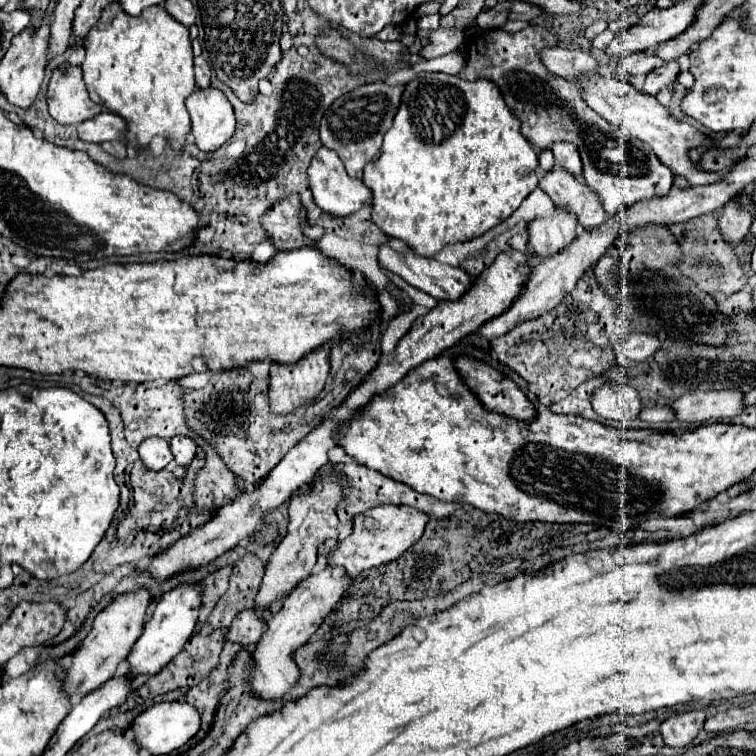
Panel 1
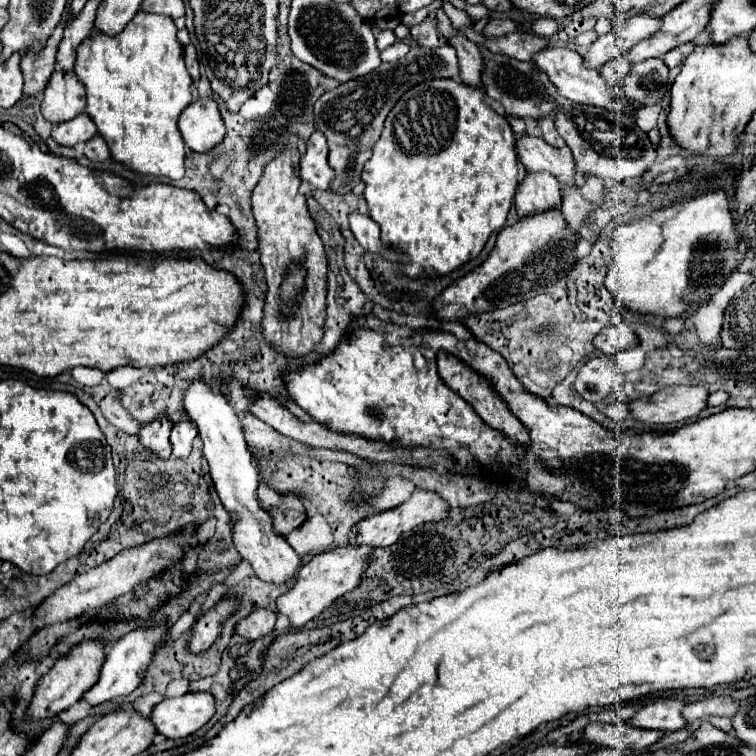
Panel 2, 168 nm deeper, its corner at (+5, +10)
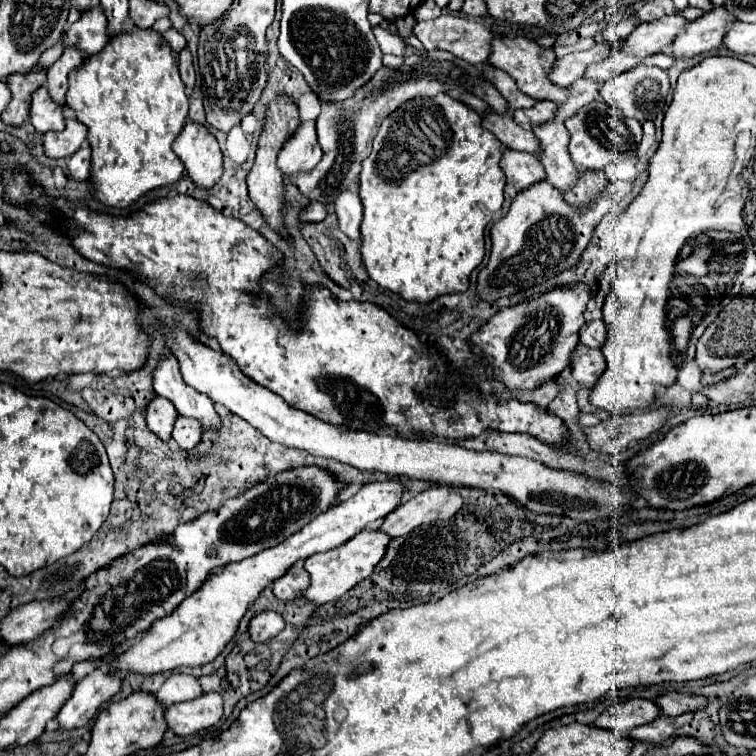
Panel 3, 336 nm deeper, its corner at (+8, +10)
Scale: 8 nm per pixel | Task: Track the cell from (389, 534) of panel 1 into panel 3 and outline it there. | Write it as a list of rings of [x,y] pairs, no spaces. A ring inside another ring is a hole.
[[[441,486],[441,488],[429,488],[415,498],[403,502],[399,508],[395,508],[389,516],[385,516],[381,530],[389,534],[391,538],[409,534],[413,528],[421,524],[429,524],[435,520],[447,520],[457,510],[461,510],[463,498],[459,492]]]

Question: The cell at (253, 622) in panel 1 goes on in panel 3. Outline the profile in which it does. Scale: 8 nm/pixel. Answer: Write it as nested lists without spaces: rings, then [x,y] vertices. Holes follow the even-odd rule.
[[[261,612],[249,624],[249,636],[253,642],[267,642],[285,628],[285,620],[277,612]]]

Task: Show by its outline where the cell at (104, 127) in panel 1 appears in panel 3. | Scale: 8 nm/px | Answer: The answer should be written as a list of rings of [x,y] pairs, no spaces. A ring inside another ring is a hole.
[[[67,120],[63,132],[49,132],[43,138],[43,150],[49,158],[67,158],[85,142],[85,126],[77,120]]]

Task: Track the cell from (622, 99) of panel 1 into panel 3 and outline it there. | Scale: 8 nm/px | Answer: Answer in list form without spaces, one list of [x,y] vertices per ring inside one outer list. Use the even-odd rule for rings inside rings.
[[[495,36],[491,40],[491,54],[487,58],[487,62],[499,70],[505,70],[519,86],[519,90],[535,100],[551,100],[555,104],[561,104],[567,98],[567,90],[565,88],[557,88],[555,84],[549,84],[549,68],[553,66],[555,60],[555,52],[551,48],[541,48],[539,44],[535,44],[529,38],[523,36]]]

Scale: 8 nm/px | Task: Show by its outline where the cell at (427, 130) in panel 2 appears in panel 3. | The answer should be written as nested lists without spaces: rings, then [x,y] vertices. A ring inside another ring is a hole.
[[[437,94],[435,98],[417,98],[407,102],[403,108],[393,112],[379,128],[377,138],[373,140],[373,152],[363,160],[361,170],[361,184],[359,184],[359,196],[363,202],[363,222],[361,222],[361,260],[371,280],[375,280],[379,286],[399,294],[403,300],[427,304],[443,294],[455,294],[465,292],[469,288],[469,276],[471,272],[483,262],[485,256],[485,226],[491,222],[493,214],[503,204],[503,186],[505,186],[505,174],[499,168],[501,158],[501,142],[485,128],[481,128],[481,120],[477,112],[461,104],[459,100],[453,100],[447,94]]]

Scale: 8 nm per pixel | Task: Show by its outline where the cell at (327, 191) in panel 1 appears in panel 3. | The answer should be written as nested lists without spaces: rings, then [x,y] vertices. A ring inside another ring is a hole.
[[[301,122],[297,132],[285,140],[277,156],[277,168],[289,176],[295,172],[307,172],[317,166],[321,160],[321,146],[317,142],[315,122]]]

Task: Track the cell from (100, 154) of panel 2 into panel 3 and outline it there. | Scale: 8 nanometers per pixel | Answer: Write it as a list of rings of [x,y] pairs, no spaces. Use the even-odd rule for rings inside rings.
[[[83,144],[81,150],[77,150],[69,158],[69,164],[67,164],[69,178],[73,178],[73,180],[87,180],[87,176],[89,176],[89,160],[91,160],[89,144]]]

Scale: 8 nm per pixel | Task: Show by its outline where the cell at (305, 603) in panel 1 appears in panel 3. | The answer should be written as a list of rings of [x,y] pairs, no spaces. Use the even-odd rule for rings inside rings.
[[[363,530],[363,532],[359,532],[357,536],[353,536],[349,542],[345,542],[343,546],[339,546],[335,550],[309,556],[307,562],[305,562],[305,570],[311,576],[311,586],[305,590],[305,598],[315,602],[315,604],[325,604],[325,602],[341,598],[357,582],[361,582],[361,580],[365,580],[373,574],[375,566],[385,556],[389,540],[391,538],[381,530]]]

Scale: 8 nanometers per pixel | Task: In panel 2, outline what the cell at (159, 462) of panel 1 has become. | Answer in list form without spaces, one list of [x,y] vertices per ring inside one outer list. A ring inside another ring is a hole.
[[[158,418],[140,430],[138,434],[140,444],[144,444],[144,448],[148,448],[158,458],[170,458],[172,454],[172,444],[168,440],[170,430],[172,430],[172,422],[168,418]]]

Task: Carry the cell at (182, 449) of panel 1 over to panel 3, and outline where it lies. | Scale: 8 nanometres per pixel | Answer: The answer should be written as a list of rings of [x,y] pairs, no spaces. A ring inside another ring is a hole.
[[[179,416],[177,422],[175,422],[175,428],[173,428],[173,440],[179,448],[195,448],[201,440],[201,434],[203,434],[203,428],[201,428],[201,422],[193,420],[193,418],[187,418],[187,416]]]

